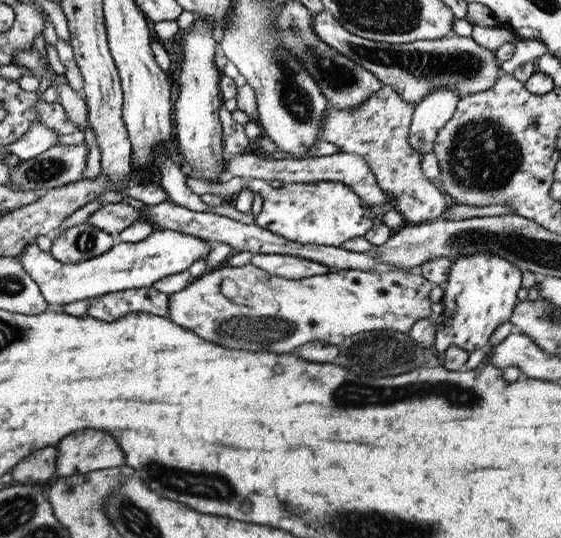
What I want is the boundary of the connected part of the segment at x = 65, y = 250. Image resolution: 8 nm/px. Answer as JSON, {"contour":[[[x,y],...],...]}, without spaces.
{"contour":[[[84,221],[82,224],[76,224],[72,228],[64,230],[59,235],[54,234],[51,241],[51,247],[49,253],[60,262],[64,264],[74,264],[83,260],[88,260],[89,258],[94,258],[103,252],[106,252],[114,243],[115,237],[111,236],[102,230],[86,224]]]}

